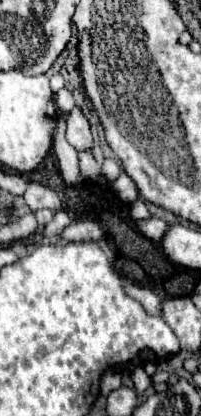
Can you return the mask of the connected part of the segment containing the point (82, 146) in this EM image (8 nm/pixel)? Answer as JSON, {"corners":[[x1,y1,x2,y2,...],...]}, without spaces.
{"corners":[[77,105,71,109,67,117,67,141,79,151,91,151,95,143,89,119,83,115,83,109]]}

